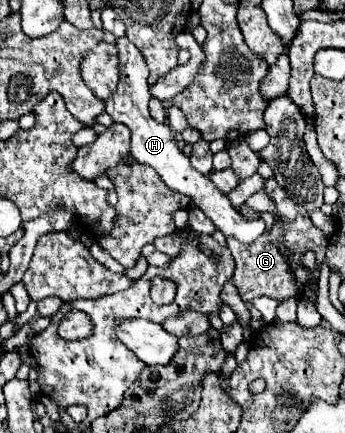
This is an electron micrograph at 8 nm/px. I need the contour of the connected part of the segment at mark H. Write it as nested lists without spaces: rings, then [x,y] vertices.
[[[127,36],[117,40],[117,48],[119,48],[119,58],[121,58],[121,64],[119,64],[121,78],[119,78],[117,90],[105,100],[105,104],[107,104],[105,112],[113,120],[129,126],[129,130],[133,134],[133,138],[131,138],[131,160],[137,162],[137,164],[155,168],[157,174],[163,178],[163,182],[171,190],[189,196],[191,198],[191,206],[199,208],[223,234],[233,236],[239,242],[251,244],[257,236],[261,236],[265,232],[265,222],[263,220],[253,220],[253,222],[243,220],[237,214],[237,210],[231,206],[229,198],[209,180],[209,176],[203,176],[201,172],[197,172],[191,166],[189,158],[179,150],[175,134],[171,132],[171,128],[167,124],[157,124],[157,122],[153,122],[153,118],[149,118],[147,104],[151,100],[151,94],[149,94],[149,84],[147,84],[149,70],[145,66],[145,60],[143,60],[141,52],[137,50],[137,46],[129,42]]]

